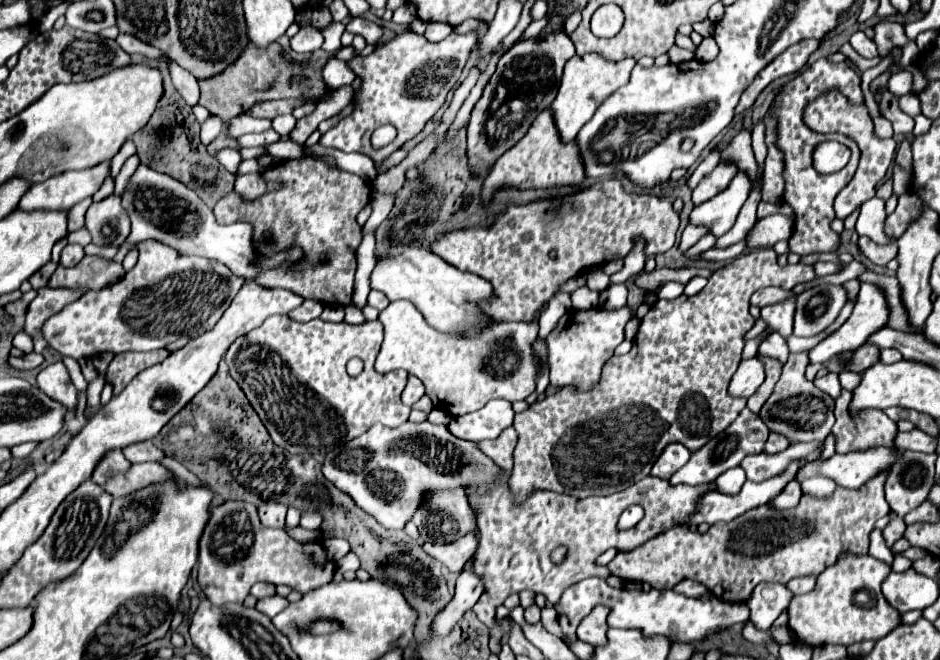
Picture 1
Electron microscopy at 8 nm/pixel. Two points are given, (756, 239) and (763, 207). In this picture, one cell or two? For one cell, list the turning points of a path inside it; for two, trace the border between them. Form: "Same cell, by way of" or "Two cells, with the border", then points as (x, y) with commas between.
Two cells, with the border (757, 220), (767, 218), (768, 216), (773, 216), (774, 214), (781, 214), (787, 216), (788, 218), (790, 218), (790, 220), (794, 221)

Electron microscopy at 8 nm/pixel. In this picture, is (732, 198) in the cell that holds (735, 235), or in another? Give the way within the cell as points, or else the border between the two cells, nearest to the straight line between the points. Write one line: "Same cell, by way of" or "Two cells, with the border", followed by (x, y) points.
Two cells, with the border (717, 237), (723, 236), (734, 227), (738, 214), (744, 202), (746, 202), (749, 193), (752, 191), (753, 181)

